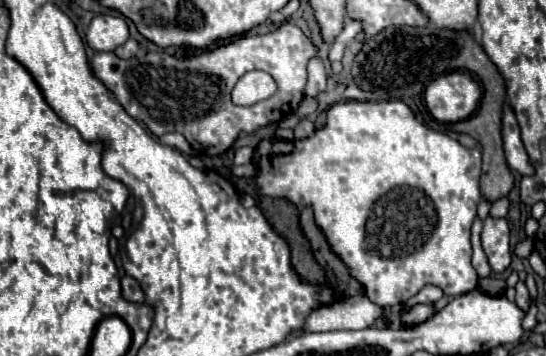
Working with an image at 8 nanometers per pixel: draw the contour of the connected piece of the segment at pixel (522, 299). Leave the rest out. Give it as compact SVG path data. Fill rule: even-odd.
M518 281L516 285L516 305L522 309L522 311L528 311L530 309L530 297L528 297L528 289L522 281Z

